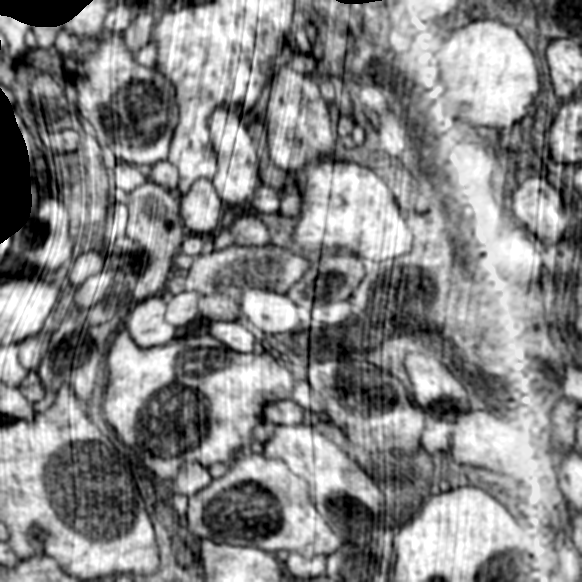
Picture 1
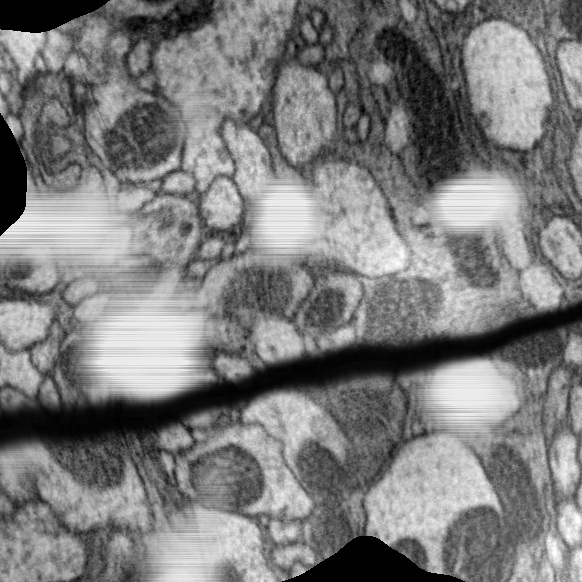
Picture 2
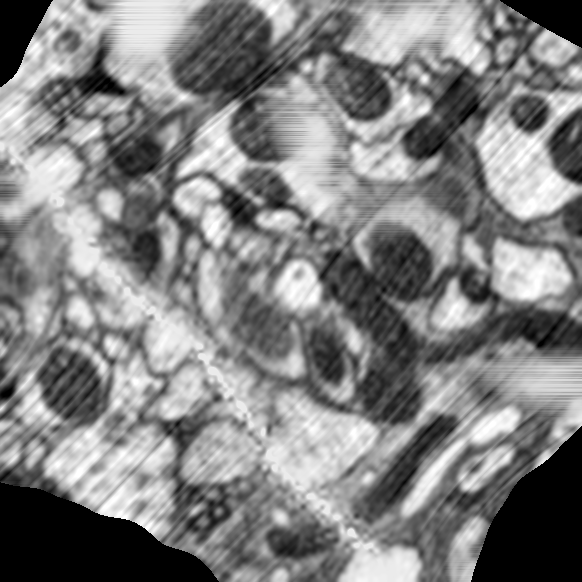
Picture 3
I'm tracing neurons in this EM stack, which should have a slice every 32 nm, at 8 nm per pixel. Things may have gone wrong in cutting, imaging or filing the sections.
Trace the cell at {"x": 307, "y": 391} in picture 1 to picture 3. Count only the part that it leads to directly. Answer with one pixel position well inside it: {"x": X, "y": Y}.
{"x": 349, "y": 212}

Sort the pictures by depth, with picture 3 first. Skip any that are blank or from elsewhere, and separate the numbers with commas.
3, 2, 1

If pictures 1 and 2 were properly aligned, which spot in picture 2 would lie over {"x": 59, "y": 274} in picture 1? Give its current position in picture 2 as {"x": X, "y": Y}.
{"x": 52, "y": 295}

